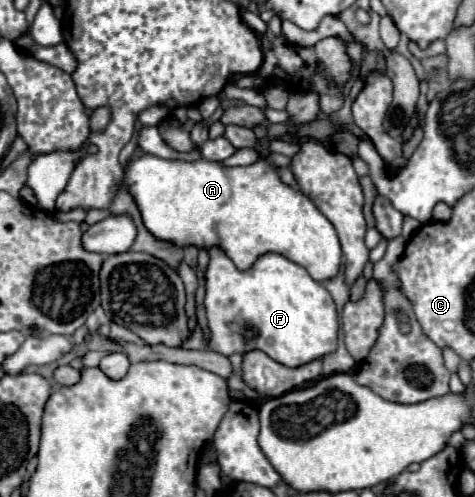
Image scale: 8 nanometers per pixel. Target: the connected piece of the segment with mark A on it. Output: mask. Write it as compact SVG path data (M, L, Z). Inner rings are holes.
M142 155L130 161L124 169L124 183L130 187L138 209L142 211L148 231L176 245L212 247L218 245L234 261L238 269L248 269L264 253L280 253L286 259L304 267L318 283L334 279L342 265L342 249L334 225L318 211L318 207L298 189L284 185L272 163L256 161L248 167L224 167L214 161L168 161L156 155Z

